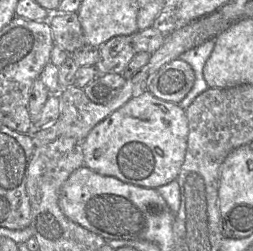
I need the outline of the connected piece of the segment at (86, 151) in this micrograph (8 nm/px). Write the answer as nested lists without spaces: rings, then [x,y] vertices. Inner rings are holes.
[[[146,90],[93,127],[82,142],[84,166],[125,183],[158,188],[177,179],[186,154],[187,136],[185,110]]]

